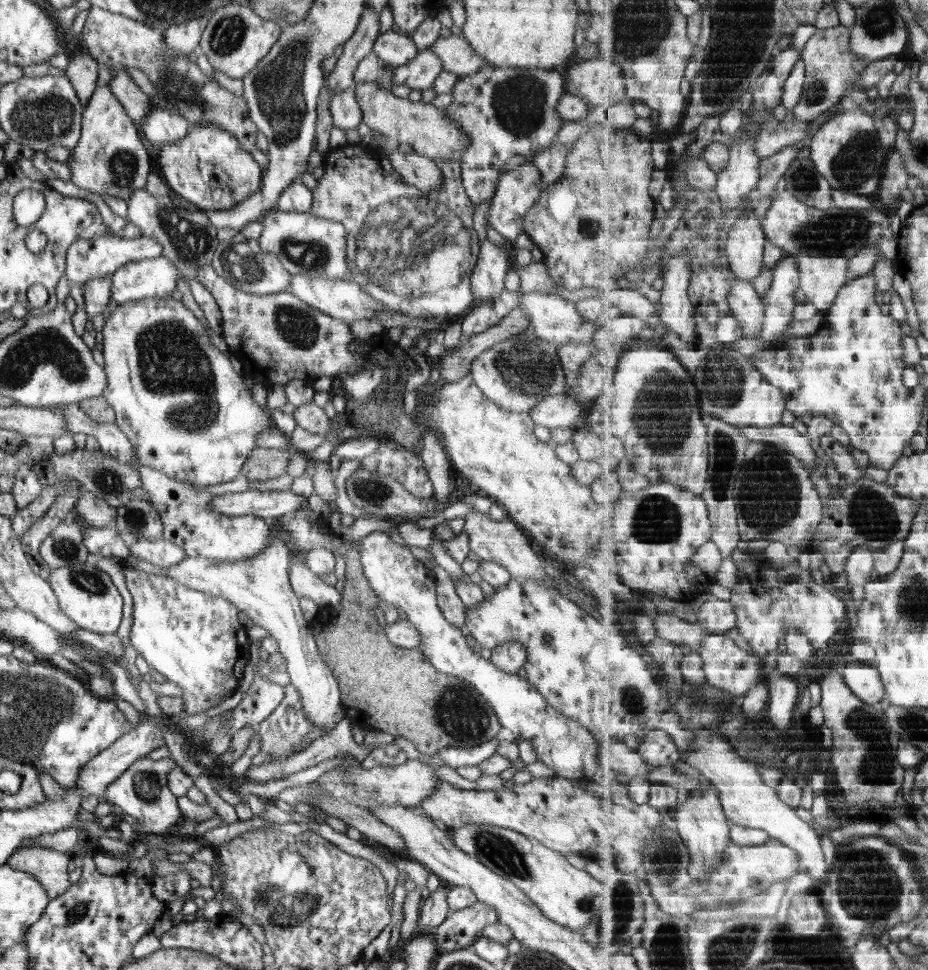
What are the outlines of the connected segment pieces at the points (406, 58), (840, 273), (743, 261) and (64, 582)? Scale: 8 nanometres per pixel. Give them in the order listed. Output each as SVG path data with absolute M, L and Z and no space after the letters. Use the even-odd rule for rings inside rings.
M393 29L378 35L372 51L386 65L395 68L414 60L420 50L410 36Z
M796 253L803 275L801 288L808 300L825 311L835 306L840 291L851 280L851 258L848 256L810 256Z
M742 216L730 234L727 253L737 276L754 281L763 274L769 238L762 218Z
M87 562L70 567L51 570L48 578L60 610L68 616L78 629L94 634L115 634L123 616L123 599L116 586L101 569Z

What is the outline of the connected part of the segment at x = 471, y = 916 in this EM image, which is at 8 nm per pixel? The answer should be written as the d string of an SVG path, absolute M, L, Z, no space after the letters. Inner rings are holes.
M475 902L450 914L430 931L439 953L470 948L485 926L497 922L497 914L489 907Z

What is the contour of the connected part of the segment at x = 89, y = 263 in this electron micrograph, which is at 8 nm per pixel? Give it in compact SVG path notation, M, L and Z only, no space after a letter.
M121 235L98 236L89 240L78 240L70 246L66 255L65 273L69 284L78 284L81 288L87 282L95 278L110 276L124 263L134 262L142 259L158 258L163 247L152 238L141 236L140 238L125 239Z

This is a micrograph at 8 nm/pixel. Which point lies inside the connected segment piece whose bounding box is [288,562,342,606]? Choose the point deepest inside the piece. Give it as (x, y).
(305, 584)

